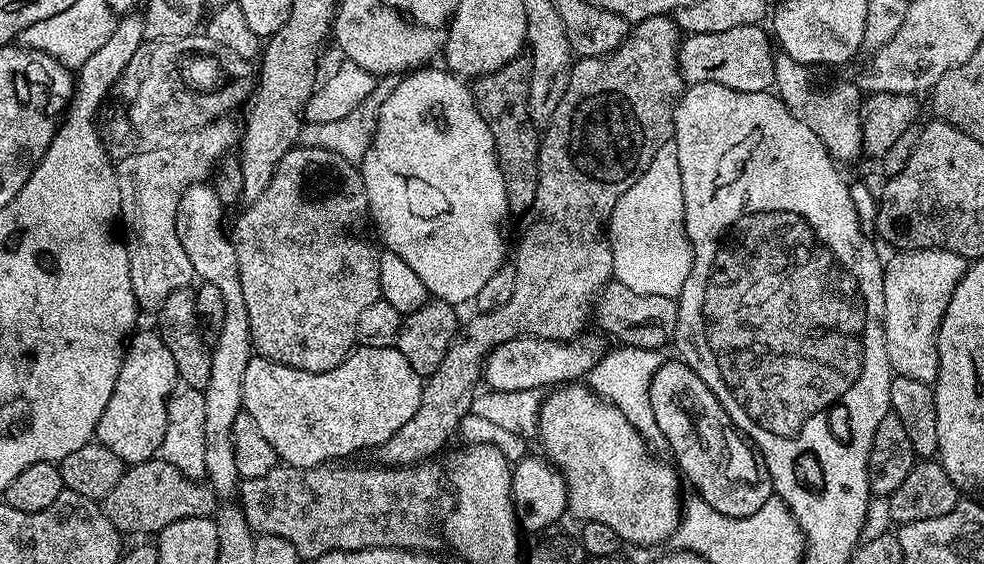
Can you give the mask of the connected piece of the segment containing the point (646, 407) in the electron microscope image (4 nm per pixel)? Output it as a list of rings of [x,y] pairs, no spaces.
[[[616,346],[616,349],[605,351],[603,358],[595,364],[586,377],[587,387],[597,396],[609,400],[626,418],[644,435],[649,445],[661,443],[662,437],[658,430],[658,422],[654,419],[654,406],[650,404],[650,382],[666,356],[658,348],[629,348]]]

